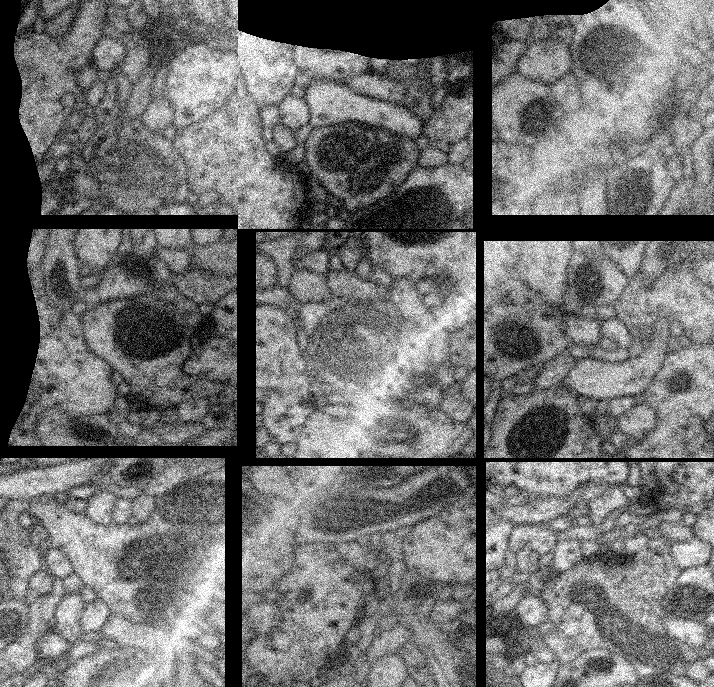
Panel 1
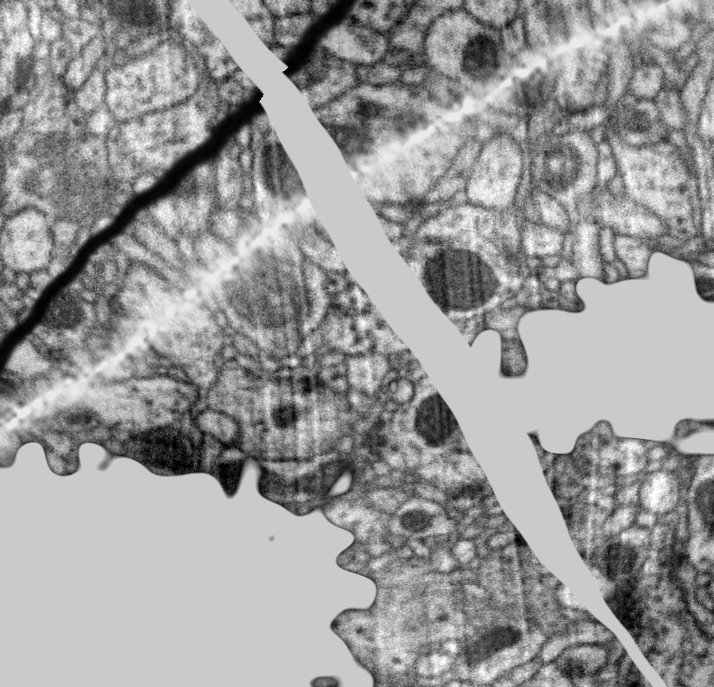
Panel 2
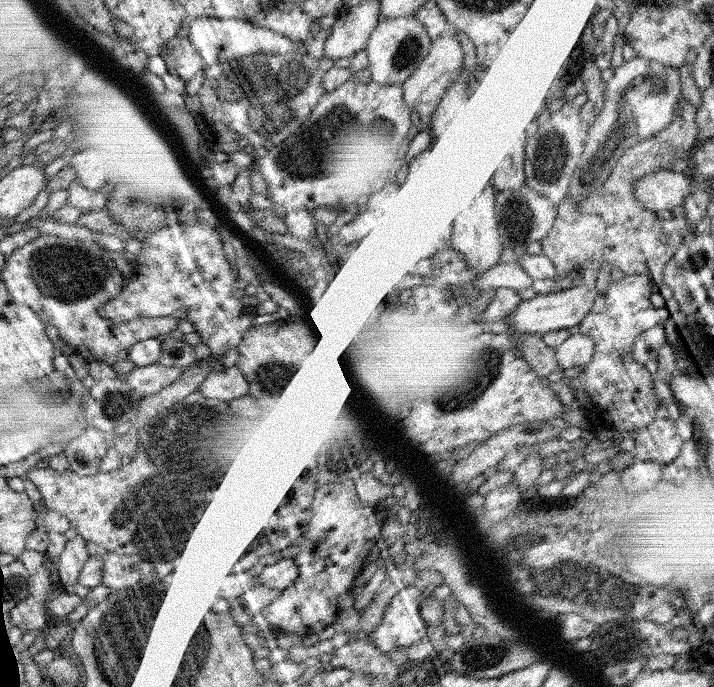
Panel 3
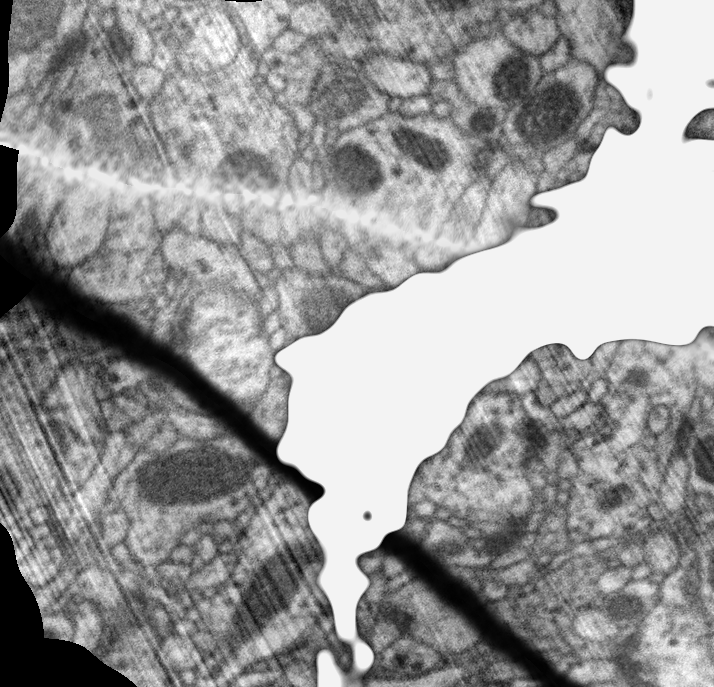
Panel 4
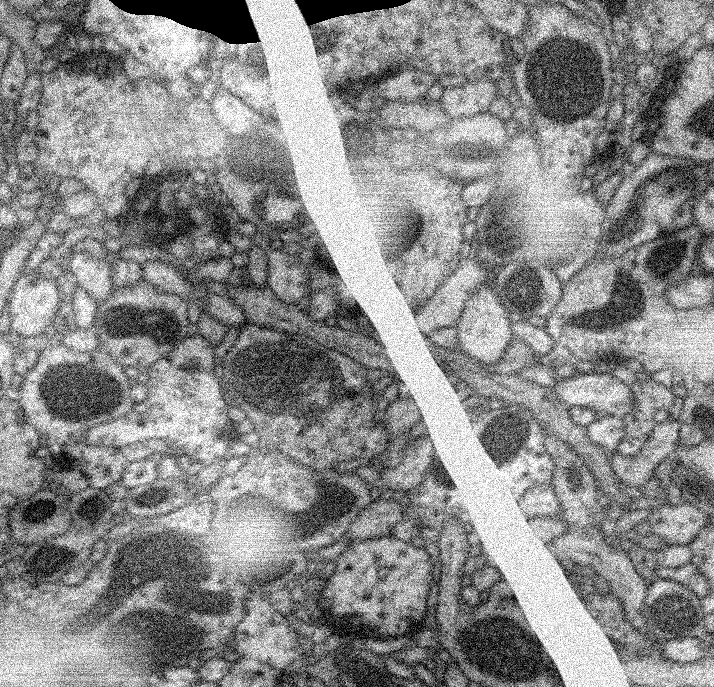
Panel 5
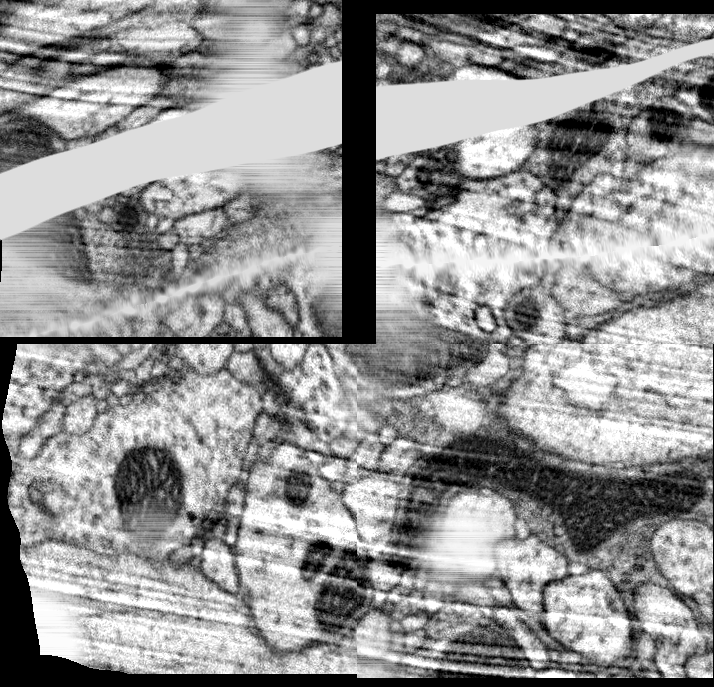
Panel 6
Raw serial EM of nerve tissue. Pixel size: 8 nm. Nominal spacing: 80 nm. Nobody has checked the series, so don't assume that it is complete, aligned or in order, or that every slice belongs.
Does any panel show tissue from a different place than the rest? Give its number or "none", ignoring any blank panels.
6

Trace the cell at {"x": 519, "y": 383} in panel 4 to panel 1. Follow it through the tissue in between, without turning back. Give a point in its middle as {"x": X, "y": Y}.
{"x": 597, "y": 379}

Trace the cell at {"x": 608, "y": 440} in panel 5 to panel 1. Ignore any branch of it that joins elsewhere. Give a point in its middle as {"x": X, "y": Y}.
{"x": 636, "y": 424}

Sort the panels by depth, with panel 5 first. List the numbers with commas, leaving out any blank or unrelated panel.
5, 3, 1, 2, 4

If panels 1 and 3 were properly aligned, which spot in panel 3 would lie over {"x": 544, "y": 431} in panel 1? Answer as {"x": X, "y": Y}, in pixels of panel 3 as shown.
{"x": 473, "y": 378}

